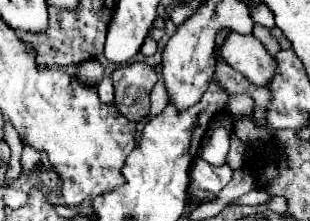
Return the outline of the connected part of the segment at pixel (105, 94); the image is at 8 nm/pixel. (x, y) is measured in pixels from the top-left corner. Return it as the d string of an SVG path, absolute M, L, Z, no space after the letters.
M110 77L102 79L102 83L98 85L98 95L100 95L102 103L110 103L114 99L114 87L112 87L112 79Z

